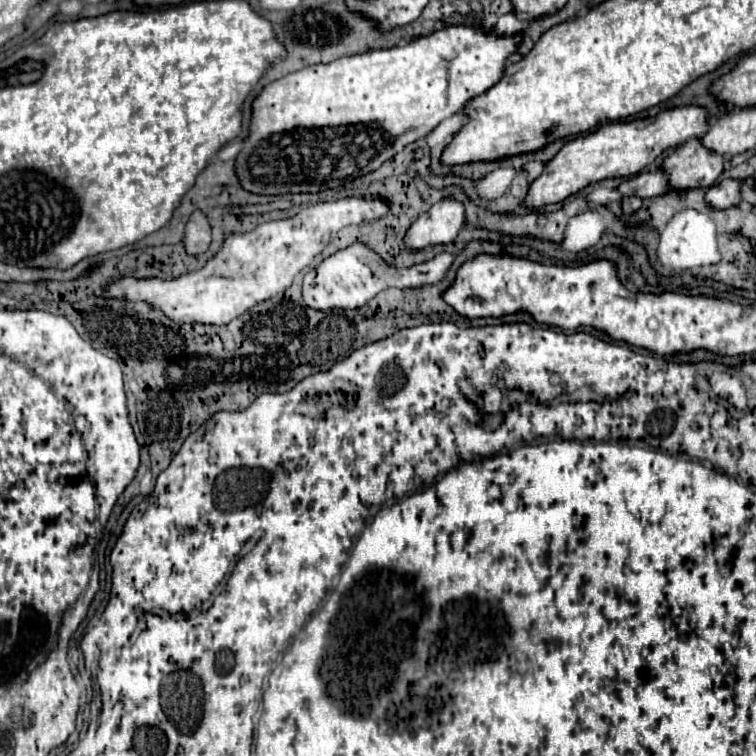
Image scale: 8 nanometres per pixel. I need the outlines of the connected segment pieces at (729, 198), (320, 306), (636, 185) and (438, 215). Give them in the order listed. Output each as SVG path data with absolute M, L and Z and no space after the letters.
M723 179L719 185L713 185L705 193L705 203L711 209L727 209L739 203L739 181L737 179Z
M353 243L351 247L341 249L335 255L327 257L317 269L309 271L303 277L303 301L307 303L307 307L317 311L359 309L387 287L421 289L423 285L433 285L443 281L451 263L453 263L451 253L439 253L437 257L433 257L423 265L413 265L409 269L395 269L389 267L377 253L367 249L363 243Z
M657 169L653 173L641 173L641 175L633 177L633 179L623 181L617 187L617 191L623 197L635 195L635 197L641 197L641 199L663 195L663 191L667 191L667 175L661 169Z
M443 199L419 215L419 219L407 229L403 243L411 251L419 251L439 243L451 243L463 223L463 205L455 199Z

